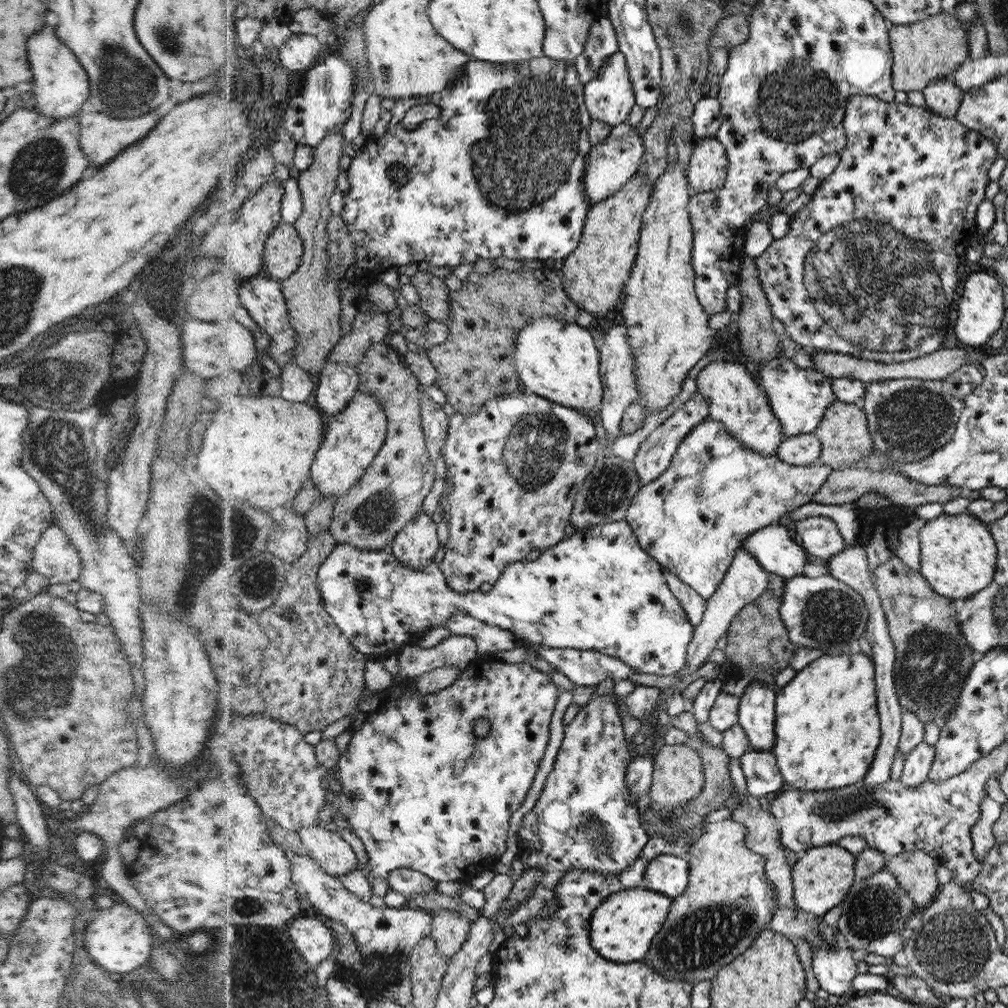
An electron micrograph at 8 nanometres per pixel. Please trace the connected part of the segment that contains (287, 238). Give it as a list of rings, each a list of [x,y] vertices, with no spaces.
[[[283,221],[267,242],[264,273],[284,281],[300,271],[305,256],[305,238],[296,224]]]

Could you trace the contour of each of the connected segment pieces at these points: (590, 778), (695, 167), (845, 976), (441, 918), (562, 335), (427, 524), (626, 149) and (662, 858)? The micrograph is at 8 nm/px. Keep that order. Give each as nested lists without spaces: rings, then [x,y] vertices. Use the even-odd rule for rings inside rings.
[[[636,685],[625,698],[594,697],[564,726],[564,740],[554,768],[536,806],[524,816],[517,832],[516,856],[526,869],[538,869],[543,877],[537,882],[534,894],[511,910],[505,924],[514,926],[556,914],[558,881],[574,869],[620,875],[638,860],[649,840],[644,828],[640,828],[636,802],[628,798],[626,790],[632,756],[622,729],[618,701],[624,702],[631,716],[661,727],[672,722],[667,707],[662,707],[664,699],[662,690]]]
[[[716,136],[696,140],[689,167],[690,187],[694,193],[720,189],[728,178],[729,159],[725,145]]]
[[[818,946],[814,949],[812,968],[822,990],[832,996],[842,996],[852,990],[852,982],[857,978],[854,950],[828,950]]]
[[[449,909],[434,910],[432,913],[435,919],[433,922],[433,932],[430,935],[435,938],[441,953],[451,961],[456,955],[465,950],[465,946],[469,942],[470,918],[466,918],[466,916],[457,911]]]
[[[556,316],[536,317],[517,335],[515,343],[515,367],[521,381],[529,392],[546,397],[546,400],[556,401],[566,408],[577,409],[585,416],[594,418],[602,408],[601,372],[598,372],[598,348],[594,346],[594,338],[586,328],[576,326],[566,320],[558,320]]]
[[[421,512],[416,520],[398,534],[391,549],[410,568],[426,568],[440,552],[442,542],[438,538],[438,524],[432,515]]]
[[[628,122],[613,126],[610,134],[602,142],[592,144],[592,150],[586,162],[585,176],[586,197],[590,201],[590,206],[602,203],[621,191],[636,174],[644,154],[645,145],[642,134]]]
[[[662,854],[648,864],[644,888],[676,898],[688,888],[689,876],[689,861],[673,854]]]

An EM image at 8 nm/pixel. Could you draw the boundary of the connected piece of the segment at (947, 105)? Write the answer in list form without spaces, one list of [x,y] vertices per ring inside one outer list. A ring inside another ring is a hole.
[[[952,76],[939,78],[930,83],[922,94],[928,107],[939,116],[955,116],[964,98],[964,91],[960,85],[956,85],[956,80],[953,80]]]

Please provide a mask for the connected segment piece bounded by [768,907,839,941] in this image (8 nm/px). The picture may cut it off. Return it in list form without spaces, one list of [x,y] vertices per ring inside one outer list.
[[[797,907],[788,910],[778,909],[772,918],[772,922],[768,924],[768,928],[789,937],[793,941],[802,938],[810,931],[824,933],[830,938],[833,933],[839,934],[837,927],[826,926],[822,919],[823,917],[804,912]]]

